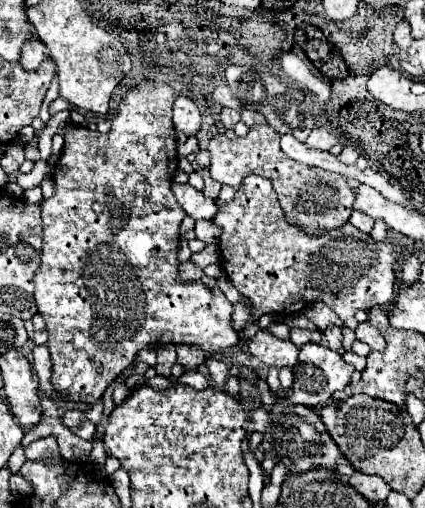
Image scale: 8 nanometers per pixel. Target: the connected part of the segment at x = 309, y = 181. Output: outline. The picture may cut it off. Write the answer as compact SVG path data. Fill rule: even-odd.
M256 124L244 138L228 140L224 134L216 134L208 144L212 162L210 176L220 184L228 184L234 190L250 174L260 174L272 180L272 188L278 194L286 220L306 234L322 234L324 230L340 228L348 222L354 204L354 190L346 178L320 168L310 168L294 162L280 150L280 134L268 124Z

